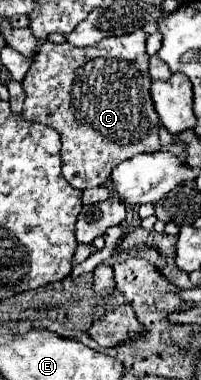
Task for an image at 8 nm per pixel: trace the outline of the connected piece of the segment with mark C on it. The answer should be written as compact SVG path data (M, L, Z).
M137 29L135 33L103 39L93 47L73 47L69 43L55 45L45 41L39 47L37 59L29 67L23 79L25 91L25 107L23 117L27 121L37 121L47 127L53 127L61 135L61 163L63 175L75 189L89 189L103 185L111 169L131 159L139 153L153 153L159 151L159 129L161 119L151 101L151 77L147 73L149 57L145 53L145 31Z

